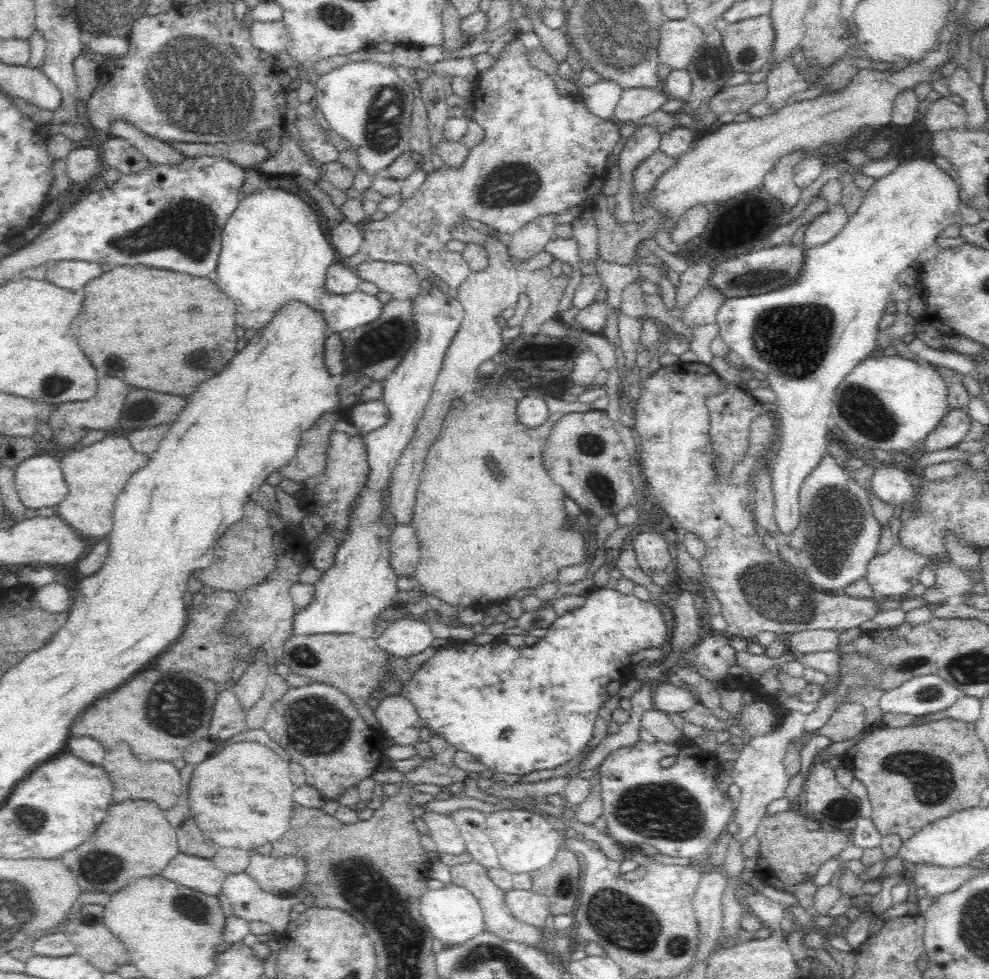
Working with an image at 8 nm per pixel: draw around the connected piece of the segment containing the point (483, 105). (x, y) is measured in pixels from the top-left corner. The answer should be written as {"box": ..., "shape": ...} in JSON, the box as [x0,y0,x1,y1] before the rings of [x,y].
{"box":[358,39,621,288],"shape":[[[514,39],[508,43],[499,52],[496,62],[488,68],[488,71],[480,73],[480,80],[475,82],[474,96],[472,104],[474,105],[473,120],[484,129],[484,140],[469,150],[468,158],[459,167],[443,166],[439,170],[435,170],[432,173],[428,173],[424,179],[424,183],[412,194],[408,200],[401,202],[400,207],[396,212],[384,218],[384,220],[376,220],[373,222],[368,220],[362,225],[358,225],[363,232],[364,237],[364,250],[368,252],[368,259],[372,261],[390,262],[394,264],[402,263],[411,265],[416,262],[420,266],[426,266],[427,270],[437,276],[443,284],[447,284],[450,288],[458,288],[471,273],[469,266],[464,263],[463,256],[455,251],[450,251],[446,244],[452,240],[452,234],[450,231],[452,228],[464,225],[463,216],[467,219],[479,221],[486,227],[490,227],[493,231],[500,232],[504,237],[508,237],[510,234],[514,234],[516,231],[520,231],[526,224],[529,224],[532,220],[544,216],[546,214],[560,215],[565,211],[578,207],[581,210],[588,210],[594,206],[591,204],[592,199],[598,196],[602,190],[603,182],[607,176],[609,168],[606,167],[605,162],[608,160],[608,156],[612,154],[614,146],[621,138],[617,124],[608,122],[602,118],[590,113],[585,102],[577,102],[571,95],[562,96],[558,93],[556,87],[556,80],[552,79],[548,74],[545,74],[542,70],[537,70],[530,59],[528,59],[528,49],[524,46],[520,39]]]}

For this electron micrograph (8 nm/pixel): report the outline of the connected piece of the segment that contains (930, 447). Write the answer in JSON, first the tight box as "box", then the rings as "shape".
{"box":[924,408,972,452],"shape":[[[954,408],[946,413],[926,438],[924,438],[924,452],[934,452],[954,447],[966,439],[972,418],[966,408]]]}

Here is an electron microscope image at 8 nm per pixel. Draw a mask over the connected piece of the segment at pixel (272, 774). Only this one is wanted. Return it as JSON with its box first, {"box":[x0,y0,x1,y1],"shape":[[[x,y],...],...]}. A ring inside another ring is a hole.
{"box":[187,742,298,850],"shape":[[[236,742],[220,747],[206,760],[195,765],[189,782],[187,805],[202,835],[224,848],[254,850],[266,842],[274,842],[289,828],[292,816],[294,788],[298,775],[291,771],[292,763],[258,742]]]}

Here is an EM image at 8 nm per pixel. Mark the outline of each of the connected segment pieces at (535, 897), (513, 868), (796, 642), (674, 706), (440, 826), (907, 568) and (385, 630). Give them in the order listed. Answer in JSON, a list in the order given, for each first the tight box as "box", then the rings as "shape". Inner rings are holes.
[{"box":[505,889,551,929],"shape":[[[512,889],[505,892],[505,903],[519,921],[545,929],[544,922],[551,914],[545,896],[531,890]]]},{"box":[486,807,564,874],"shape":[[[505,807],[486,815],[488,837],[496,849],[501,868],[512,874],[530,873],[548,866],[564,846],[564,834],[554,829],[542,815]]]},{"box":[783,630,841,654],"shape":[[[804,630],[783,636],[787,651],[810,654],[836,649],[841,632],[836,630]]]},{"box":[653,683,699,714],"shape":[[[662,683],[653,694],[654,709],[664,711],[666,714],[690,710],[699,703],[699,700],[691,696],[687,684],[685,687],[678,687],[671,683]]]},{"box":[419,811,467,855],"shape":[[[422,811],[419,813],[440,854],[462,855],[467,851],[466,843],[460,835],[459,828],[451,817],[436,812]]]},{"box":[865,517,931,599],"shape":[[[893,517],[889,527],[895,544],[885,554],[870,560],[865,579],[875,593],[875,599],[902,597],[919,583],[920,572],[931,565],[928,558],[902,546],[898,538],[902,523]]]},{"box":[375,618,437,657],"shape":[[[400,618],[388,622],[375,634],[377,645],[390,655],[409,657],[437,644],[431,628],[424,620]]]}]

